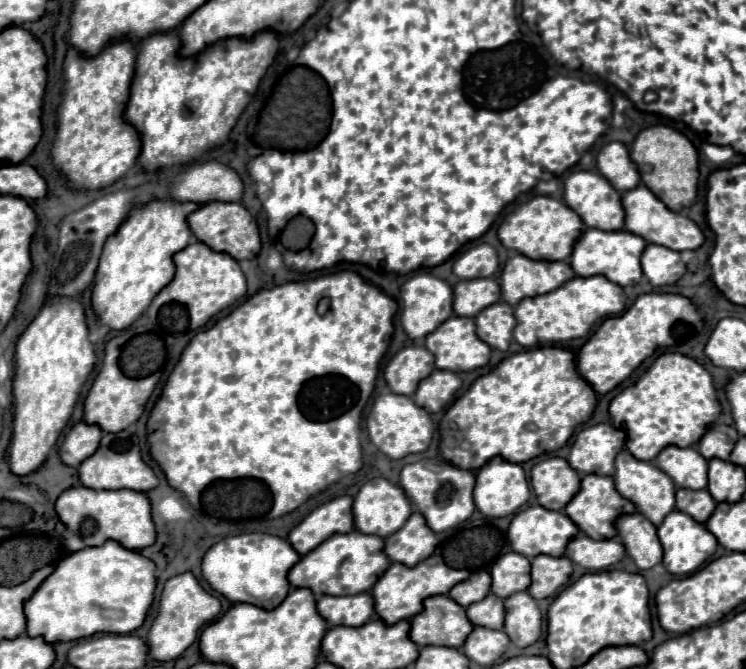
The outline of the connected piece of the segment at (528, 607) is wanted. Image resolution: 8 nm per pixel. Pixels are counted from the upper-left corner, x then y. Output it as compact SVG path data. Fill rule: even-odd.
M529 592L505 600L505 634L519 648L531 646L541 636L541 610Z

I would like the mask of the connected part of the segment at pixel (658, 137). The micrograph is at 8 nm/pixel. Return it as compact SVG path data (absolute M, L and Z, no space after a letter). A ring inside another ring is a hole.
M651 126L639 132L631 146L631 160L637 164L643 184L661 198L669 210L683 210L693 206L699 182L699 154L687 136L671 126Z

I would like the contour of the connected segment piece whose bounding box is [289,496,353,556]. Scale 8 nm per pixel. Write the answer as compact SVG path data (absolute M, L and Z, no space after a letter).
M339 496L319 508L315 508L297 528L291 530L289 542L303 556L317 548L333 534L345 534L353 530L351 496Z

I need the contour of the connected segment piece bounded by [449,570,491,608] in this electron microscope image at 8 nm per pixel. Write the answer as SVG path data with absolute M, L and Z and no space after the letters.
M483 570L483 572L475 572L471 578L459 582L457 586L453 586L449 596L457 604L467 608L469 604L483 600L489 594L489 588L491 588L491 576L487 576L487 572Z

